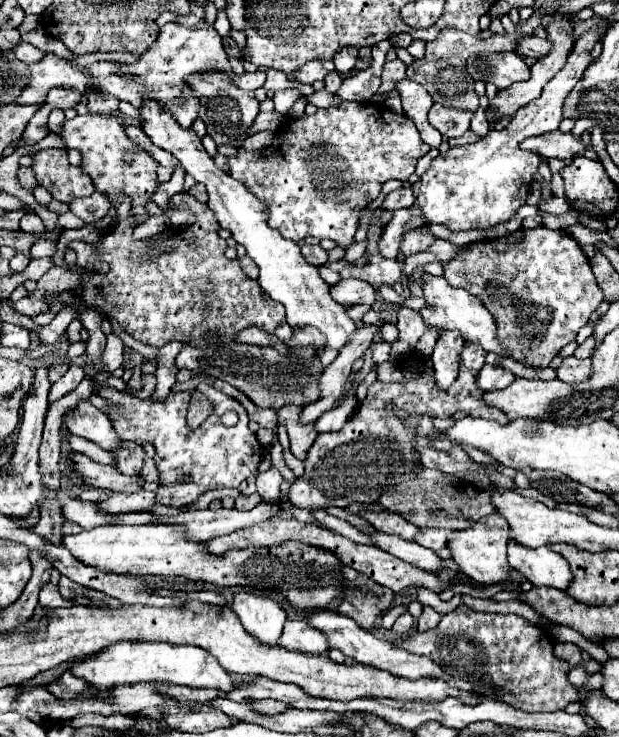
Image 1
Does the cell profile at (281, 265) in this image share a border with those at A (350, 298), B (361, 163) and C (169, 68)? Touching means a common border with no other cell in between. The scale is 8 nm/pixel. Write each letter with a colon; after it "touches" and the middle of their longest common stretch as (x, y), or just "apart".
A: touches (334, 299)
B: touches (265, 208)
C: touches (165, 110)

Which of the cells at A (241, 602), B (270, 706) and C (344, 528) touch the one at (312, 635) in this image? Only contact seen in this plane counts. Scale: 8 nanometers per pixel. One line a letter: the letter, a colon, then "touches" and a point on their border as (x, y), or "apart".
A: touches (281, 631)
B: apart
C: apart

